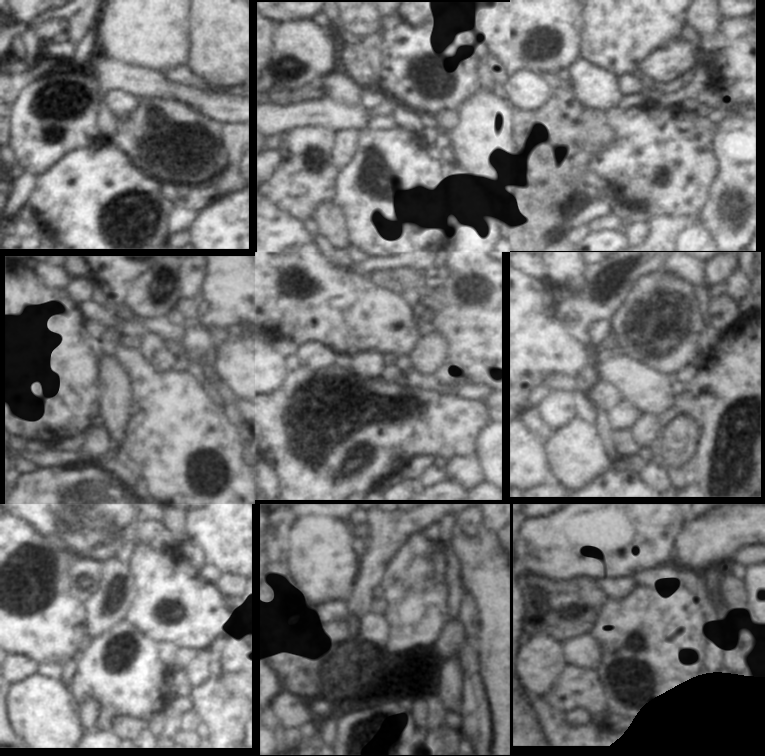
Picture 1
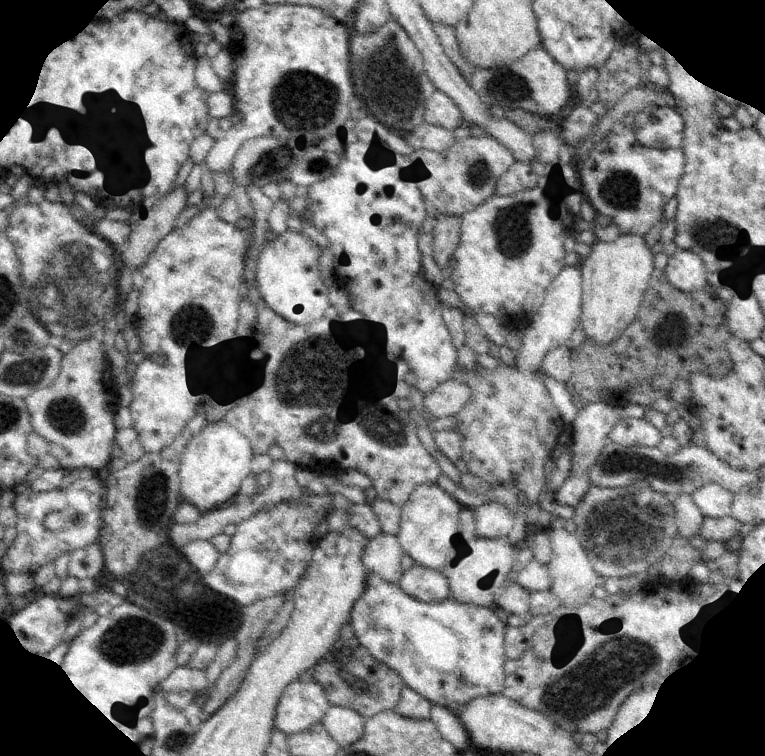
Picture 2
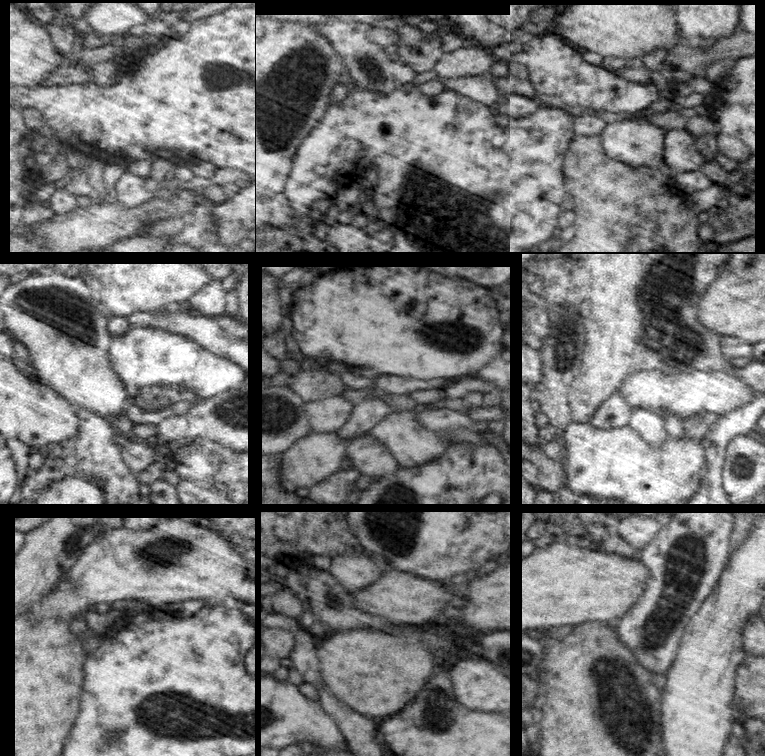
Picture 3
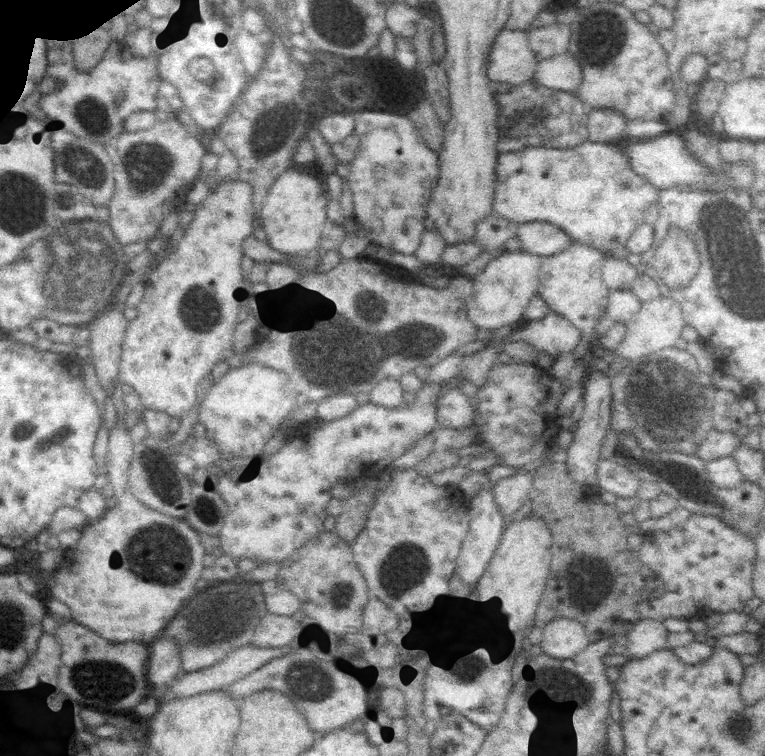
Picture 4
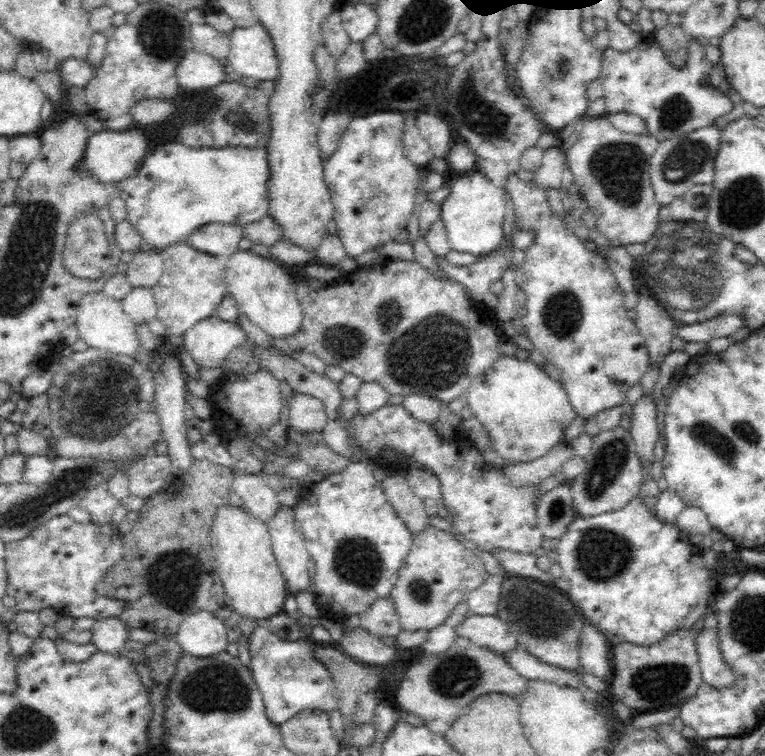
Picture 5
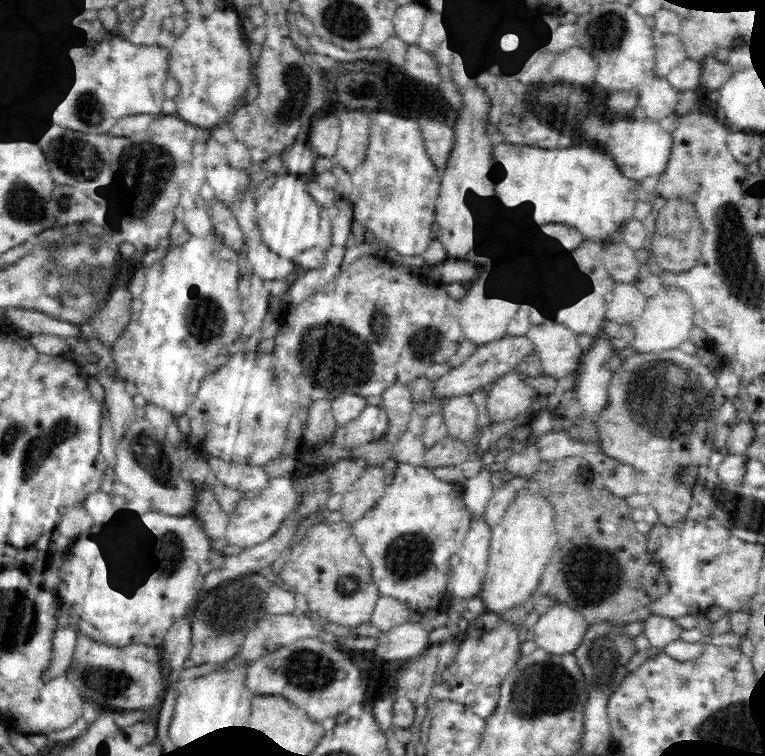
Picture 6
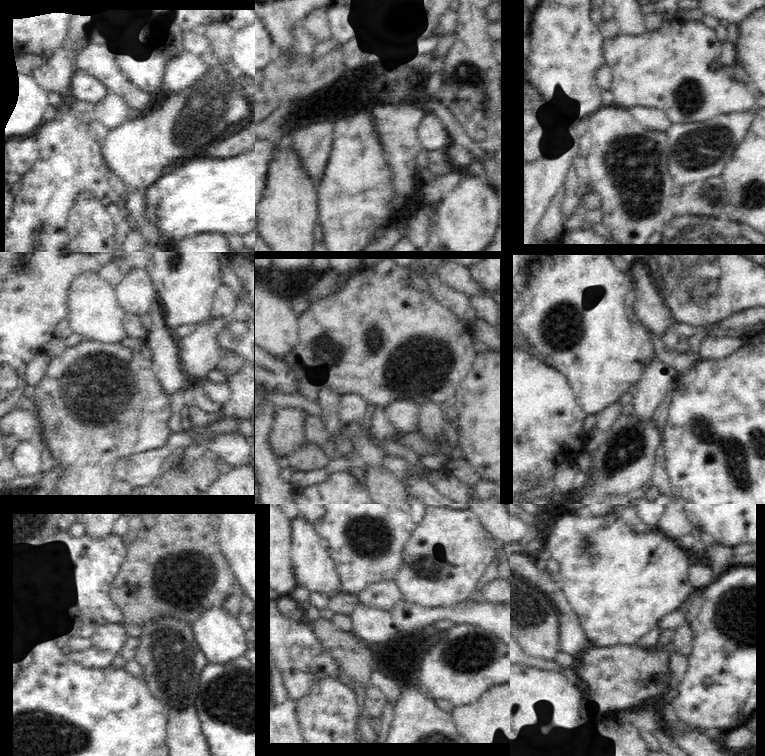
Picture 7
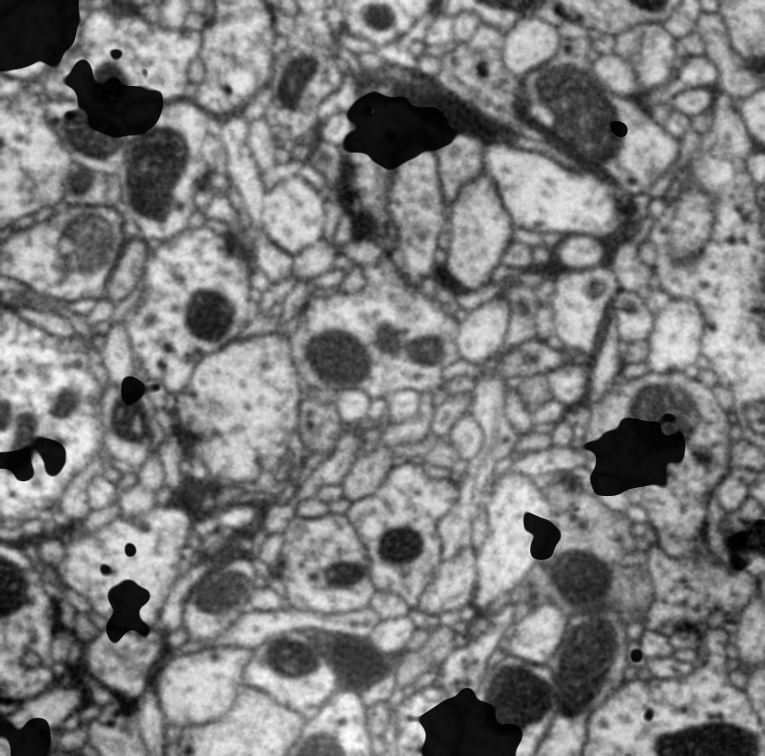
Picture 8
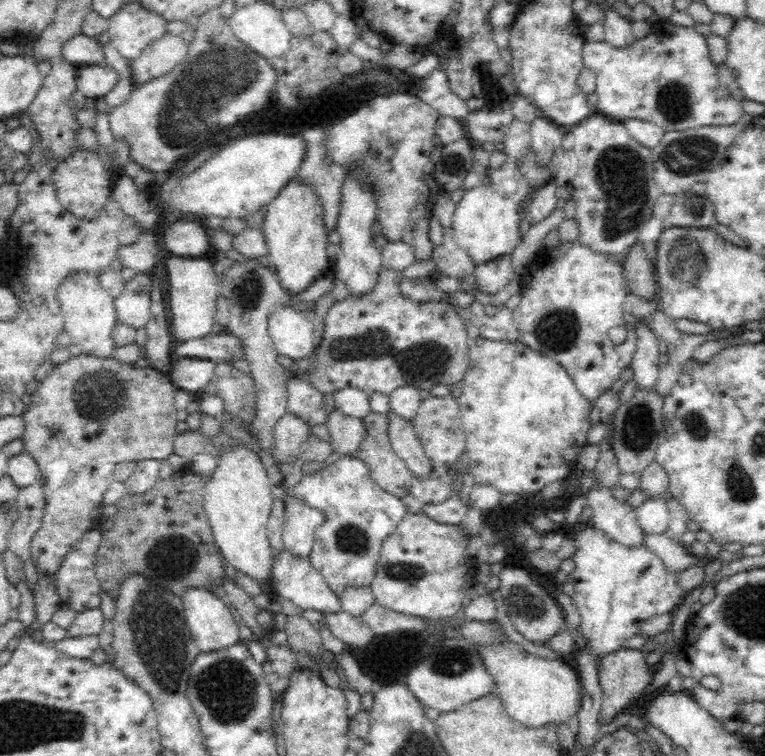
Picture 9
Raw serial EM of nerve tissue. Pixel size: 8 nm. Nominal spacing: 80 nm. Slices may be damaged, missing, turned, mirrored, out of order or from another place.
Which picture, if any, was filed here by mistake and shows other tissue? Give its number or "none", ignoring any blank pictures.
3

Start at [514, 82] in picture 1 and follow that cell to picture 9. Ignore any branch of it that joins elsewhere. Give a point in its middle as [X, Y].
[211, 622]

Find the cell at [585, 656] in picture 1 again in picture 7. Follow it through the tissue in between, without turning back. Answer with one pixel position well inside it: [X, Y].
[182, 72]

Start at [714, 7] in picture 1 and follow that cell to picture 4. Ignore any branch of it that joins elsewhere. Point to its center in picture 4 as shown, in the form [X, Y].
[758, 681]

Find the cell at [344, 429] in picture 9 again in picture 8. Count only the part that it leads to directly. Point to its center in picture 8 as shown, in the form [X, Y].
[417, 429]

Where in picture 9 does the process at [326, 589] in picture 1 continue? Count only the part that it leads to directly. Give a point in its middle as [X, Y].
[486, 224]

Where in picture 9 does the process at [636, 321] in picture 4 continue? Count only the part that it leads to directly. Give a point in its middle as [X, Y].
[90, 313]

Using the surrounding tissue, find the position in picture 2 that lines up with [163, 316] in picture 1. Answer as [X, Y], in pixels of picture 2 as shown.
[259, 179]

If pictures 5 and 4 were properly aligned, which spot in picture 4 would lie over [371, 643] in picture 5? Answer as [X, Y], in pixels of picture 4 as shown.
[393, 643]

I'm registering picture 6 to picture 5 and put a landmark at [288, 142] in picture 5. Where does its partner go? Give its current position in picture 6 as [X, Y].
[476, 142]

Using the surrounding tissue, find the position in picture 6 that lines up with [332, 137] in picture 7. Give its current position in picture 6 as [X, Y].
[422, 139]

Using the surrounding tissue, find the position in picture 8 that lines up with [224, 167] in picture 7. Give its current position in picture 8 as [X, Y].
[559, 169]

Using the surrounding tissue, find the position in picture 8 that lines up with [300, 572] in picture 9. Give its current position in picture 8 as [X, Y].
[450, 577]

